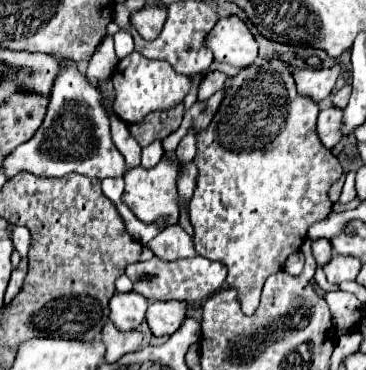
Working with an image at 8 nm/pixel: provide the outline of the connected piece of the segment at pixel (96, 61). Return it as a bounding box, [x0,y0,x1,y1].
[87,37,119,87]

